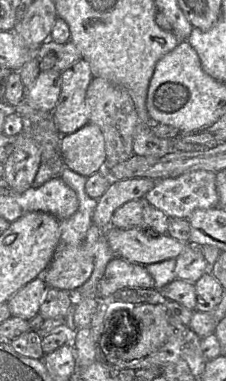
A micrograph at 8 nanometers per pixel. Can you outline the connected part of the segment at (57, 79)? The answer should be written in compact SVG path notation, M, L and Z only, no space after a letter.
M54 70L40 72L34 86L26 90L25 99L31 107L53 112L60 96L61 73Z

